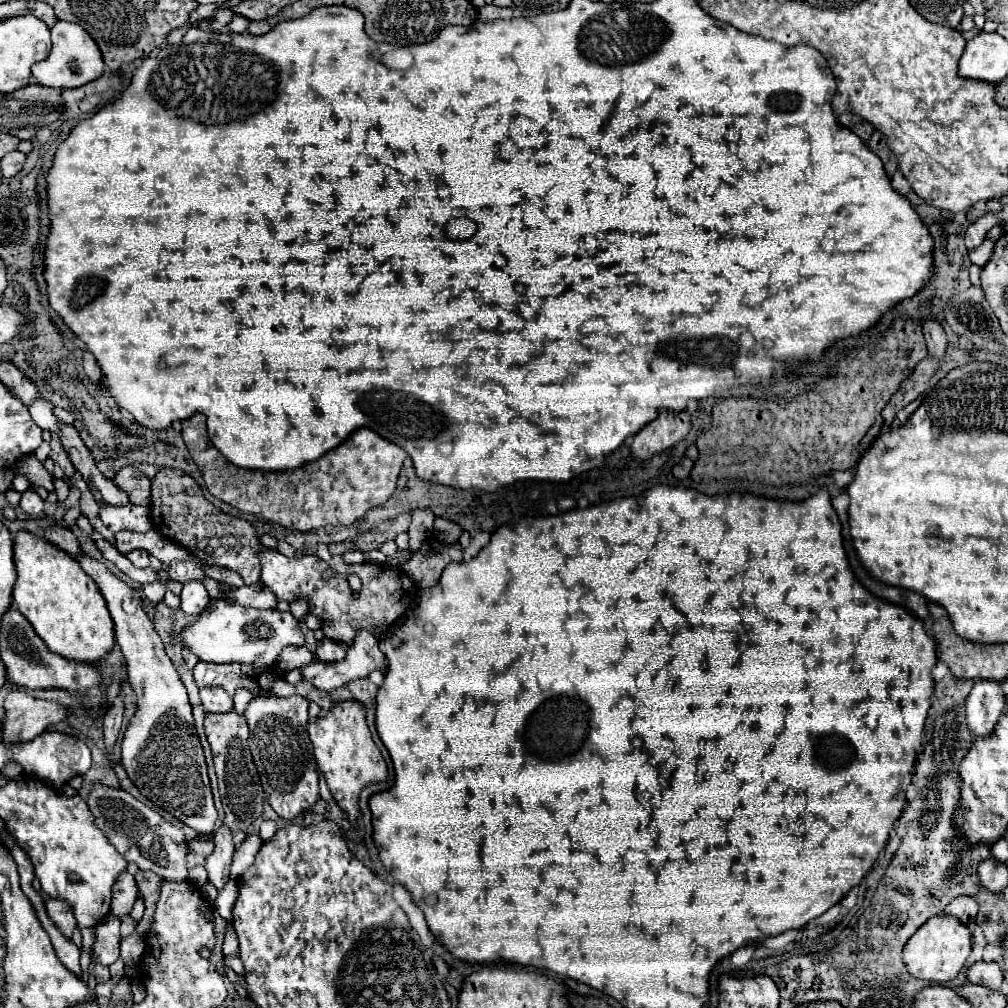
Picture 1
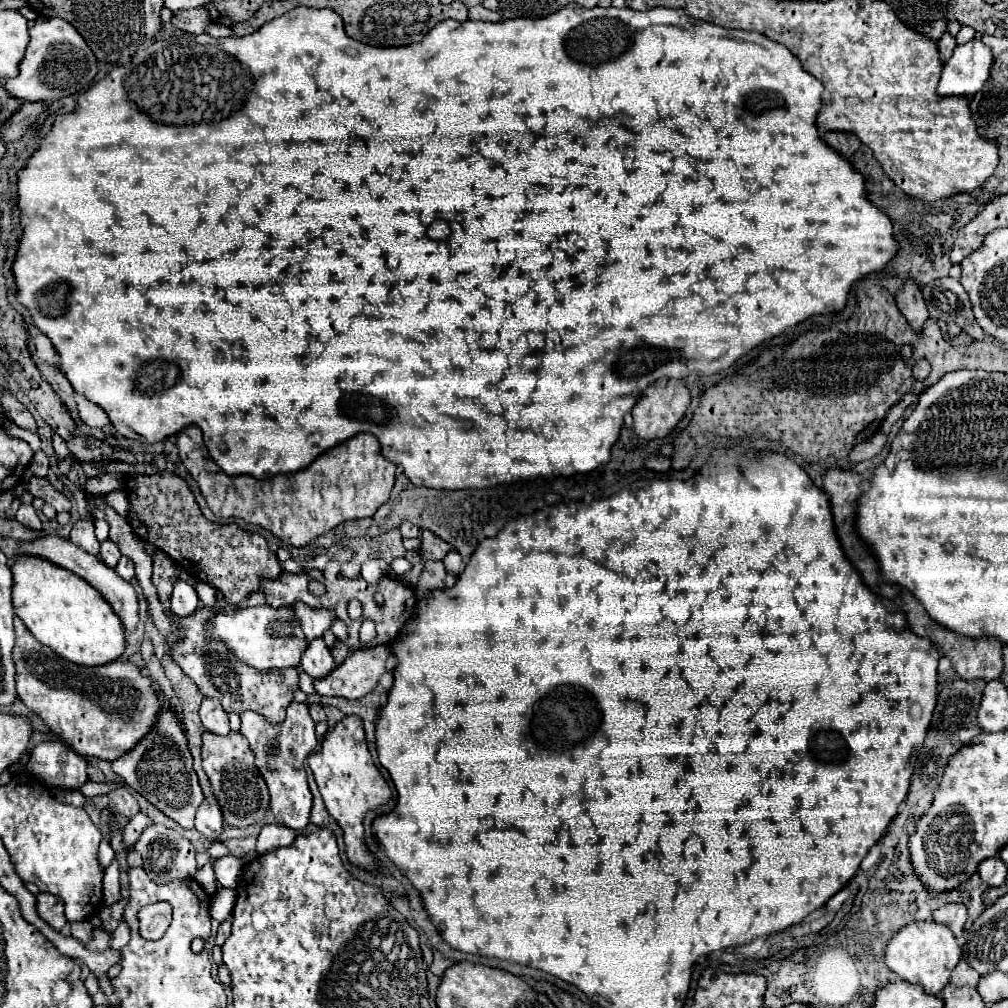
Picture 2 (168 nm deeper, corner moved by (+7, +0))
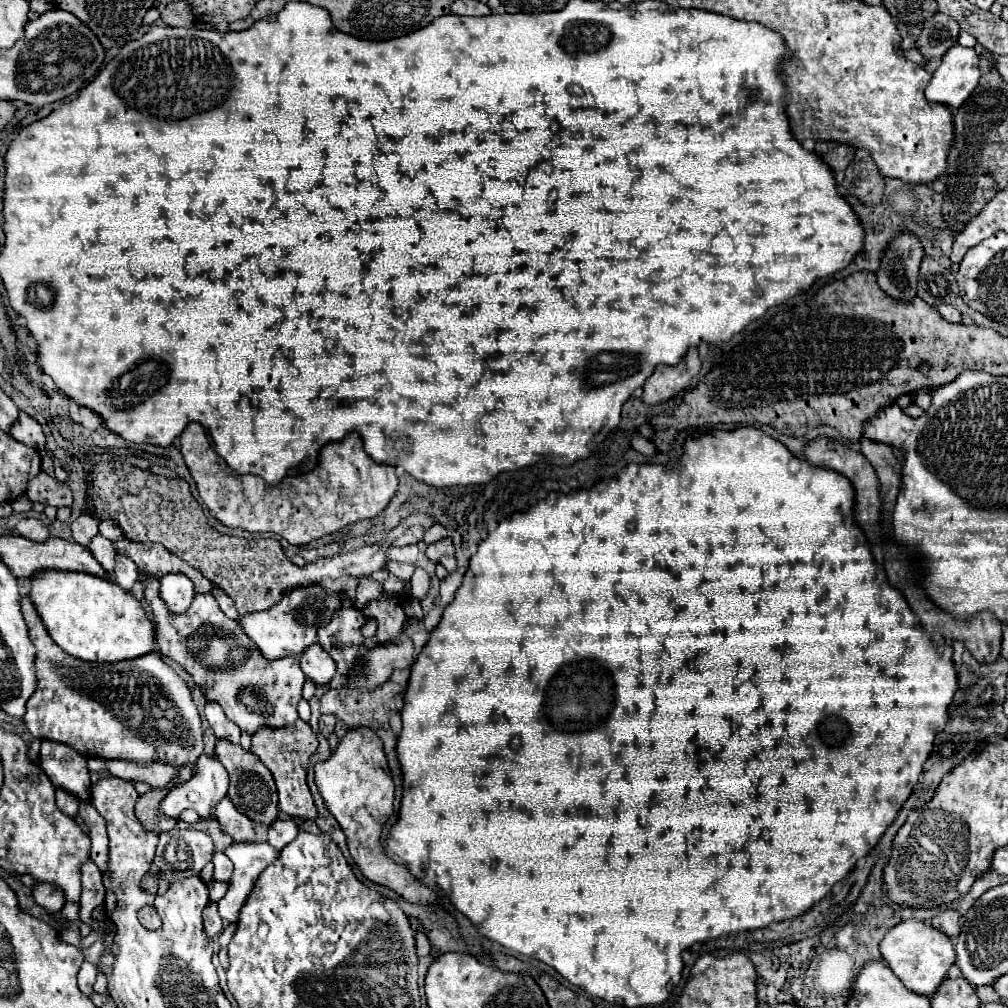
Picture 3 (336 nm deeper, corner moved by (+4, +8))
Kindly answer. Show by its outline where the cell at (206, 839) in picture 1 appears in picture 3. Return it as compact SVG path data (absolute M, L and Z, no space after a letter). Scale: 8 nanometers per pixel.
M242 843L230 845L226 855L234 863L234 875L230 879L228 893L218 901L218 913L224 921L236 923L238 909L250 895L258 875L278 857L278 851L270 843Z

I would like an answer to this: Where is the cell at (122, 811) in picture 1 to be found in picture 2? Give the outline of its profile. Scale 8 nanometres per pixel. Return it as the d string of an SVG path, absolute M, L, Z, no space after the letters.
M153 823L153 825L145 827L143 833L139 835L137 843L133 845L133 851L143 857L143 867L155 883L165 883L171 879L191 879L197 873L195 847L191 845L191 841L185 839L183 835L179 835L177 831L167 829L163 825Z

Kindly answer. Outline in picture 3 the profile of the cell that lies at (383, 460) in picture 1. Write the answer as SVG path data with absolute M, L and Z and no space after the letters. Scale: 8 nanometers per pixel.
M190 423L180 435L180 451L190 469L198 493L210 515L226 527L240 527L252 533L276 533L292 545L306 545L312 539L340 531L356 521L376 517L396 495L398 477L392 465L370 461L356 433L330 443L320 451L320 465L304 475L286 477L280 485L268 487L262 477L234 473L212 449L200 423Z

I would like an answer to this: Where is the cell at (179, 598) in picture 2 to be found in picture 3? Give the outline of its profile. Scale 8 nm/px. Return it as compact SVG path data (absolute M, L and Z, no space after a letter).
M168 573L158 579L160 581L160 599L172 613L186 613L194 599L194 585L182 573Z

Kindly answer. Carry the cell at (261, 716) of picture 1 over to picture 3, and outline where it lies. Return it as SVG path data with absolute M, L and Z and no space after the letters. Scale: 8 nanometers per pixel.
M298 719L296 723L292 723L284 729L264 727L256 733L256 737L252 737L252 753L256 753L256 757L274 775L274 781L278 787L278 797L280 797L280 811L288 813L292 819L314 821L318 817L314 801L312 801L312 793L306 785L306 769L308 769L310 757L316 753L316 749L318 749L318 739L316 739L314 731L310 729L310 725L302 719Z

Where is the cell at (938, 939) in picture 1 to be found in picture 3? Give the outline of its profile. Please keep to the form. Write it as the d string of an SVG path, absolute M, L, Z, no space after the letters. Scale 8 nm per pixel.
M908 919L892 927L880 941L880 953L882 959L888 963L888 967L894 971L894 975L904 983L904 987L924 997L936 993L944 975L956 961L952 941L932 925L926 925L918 919Z

